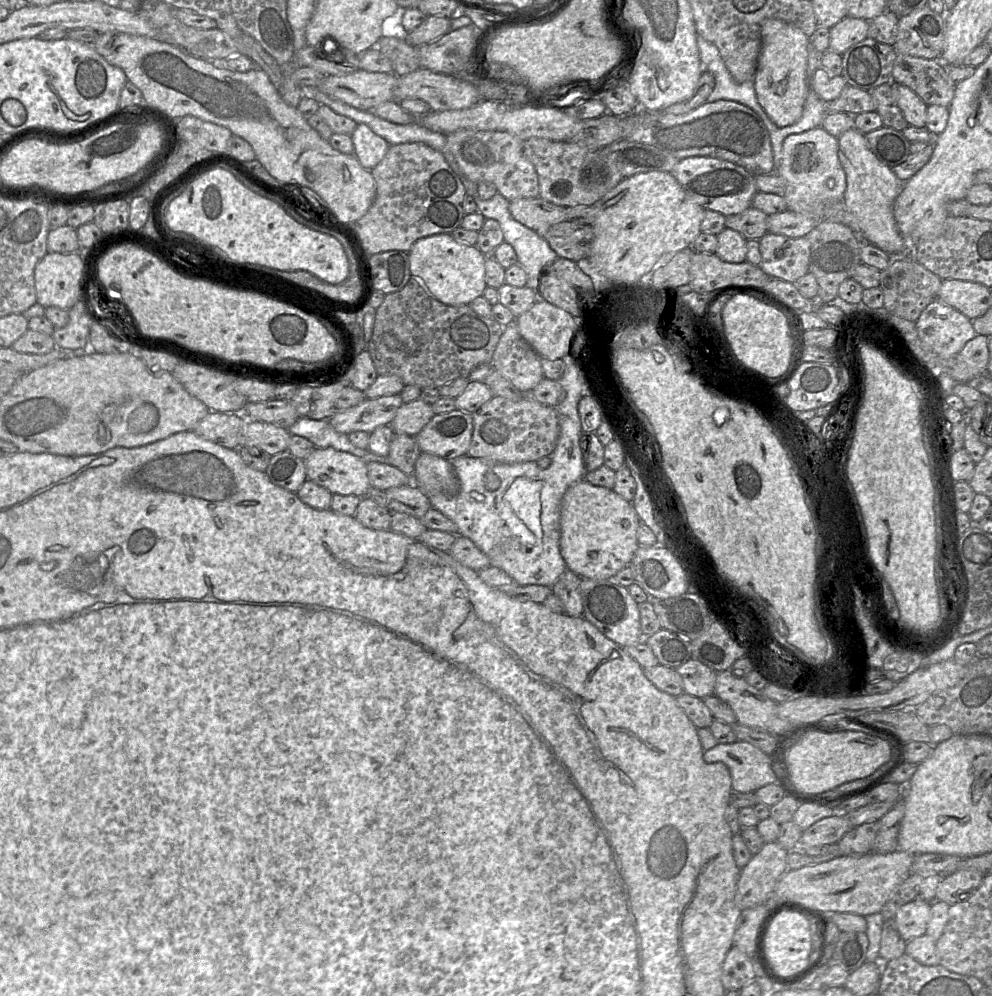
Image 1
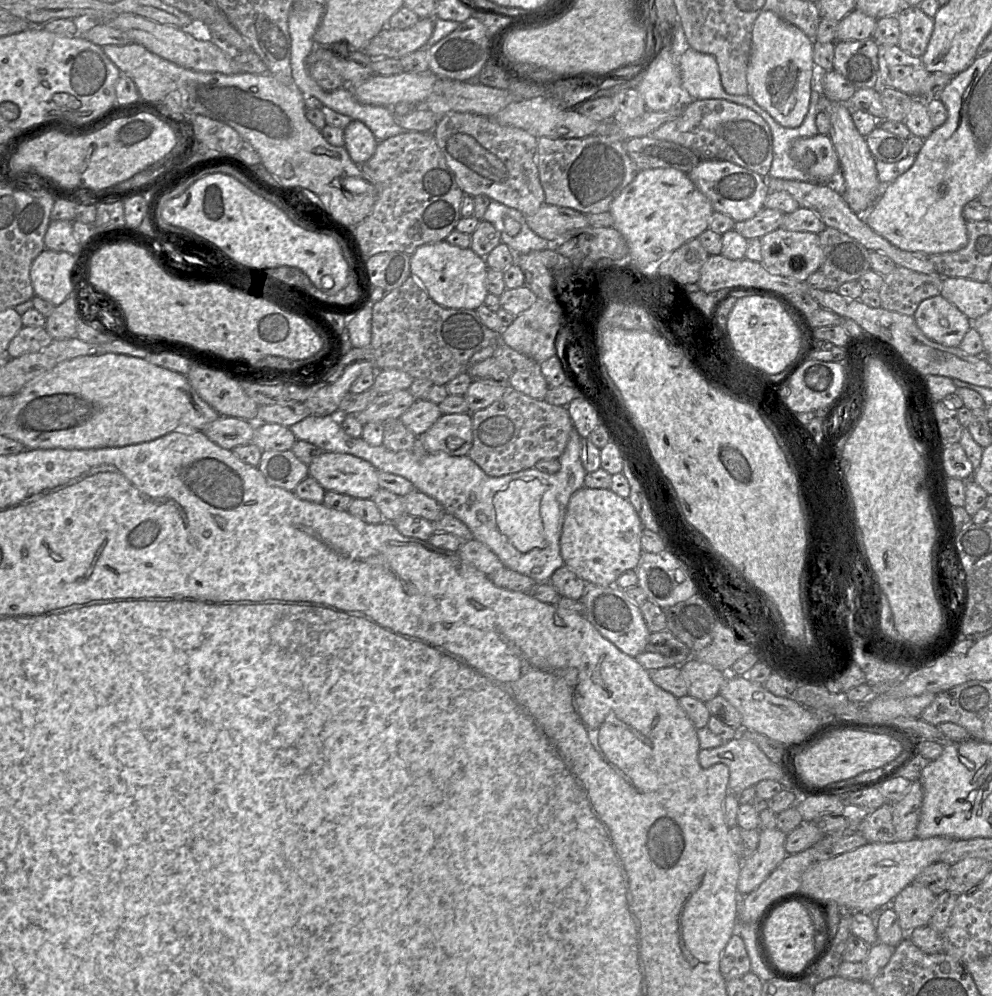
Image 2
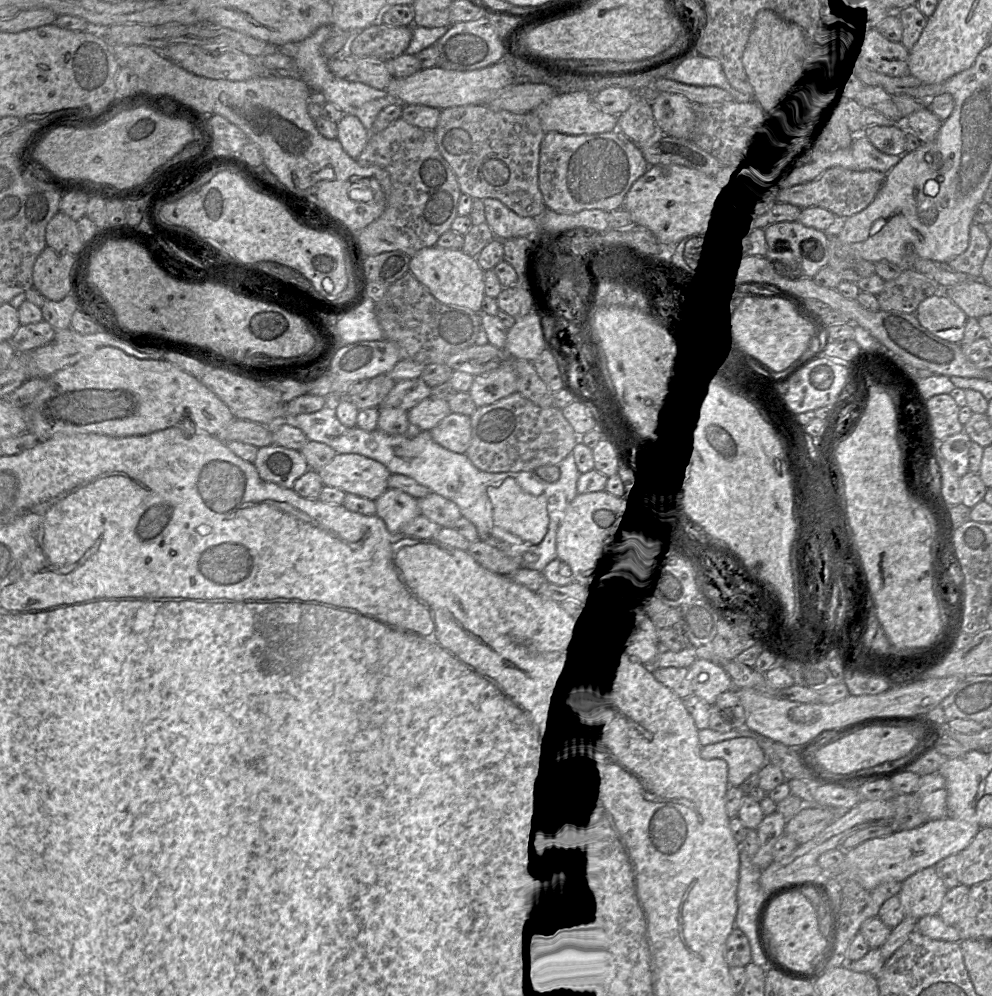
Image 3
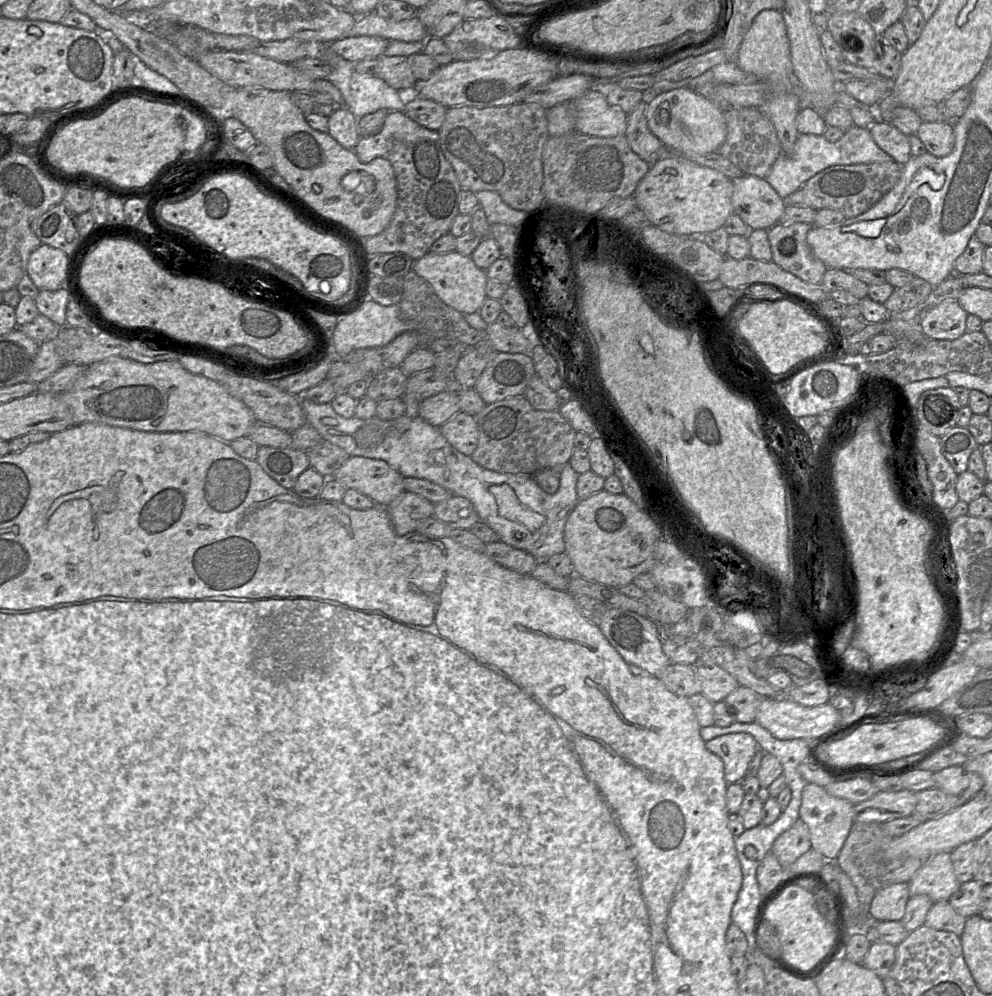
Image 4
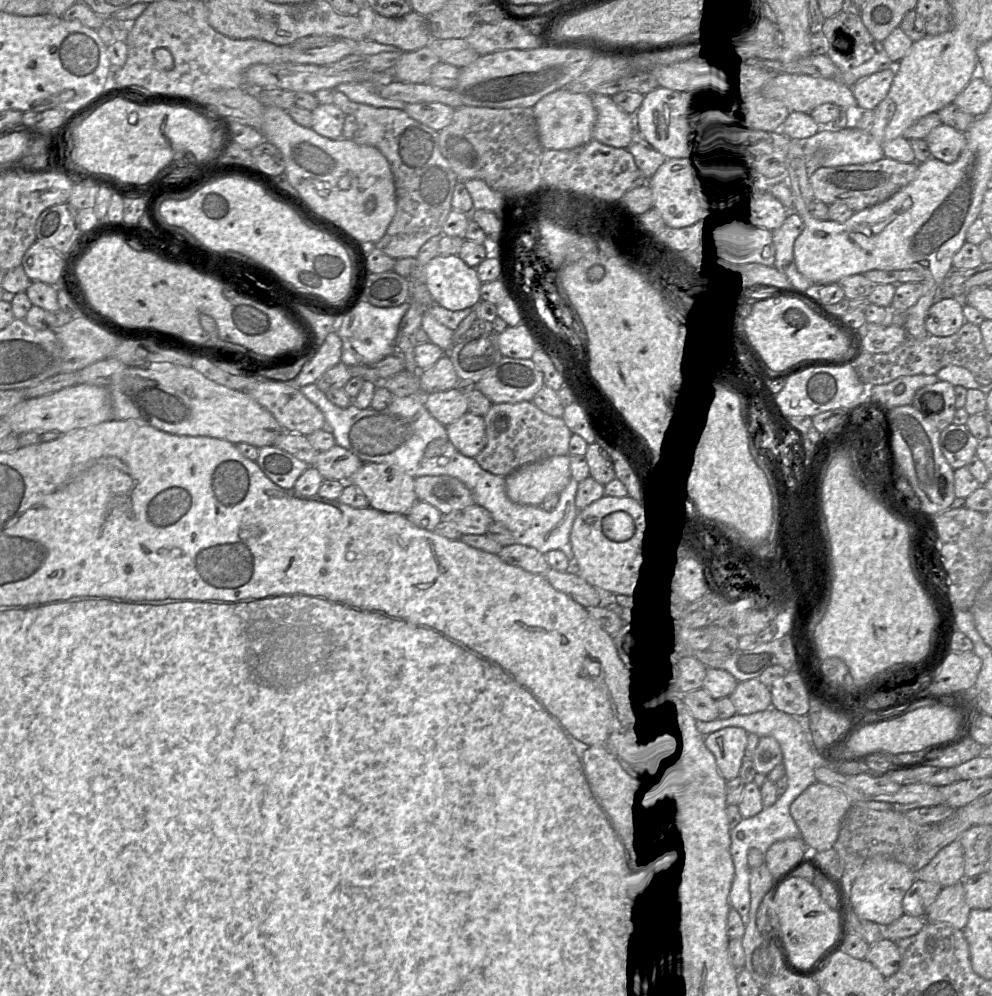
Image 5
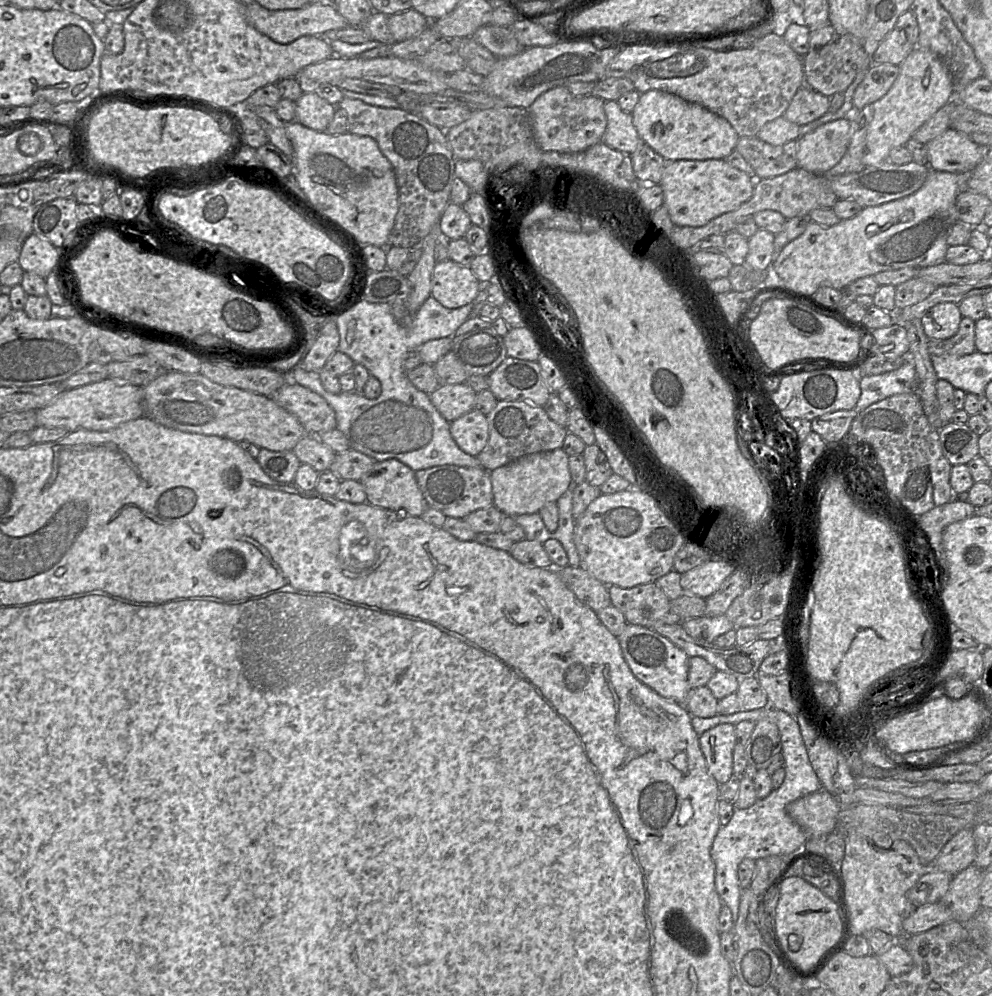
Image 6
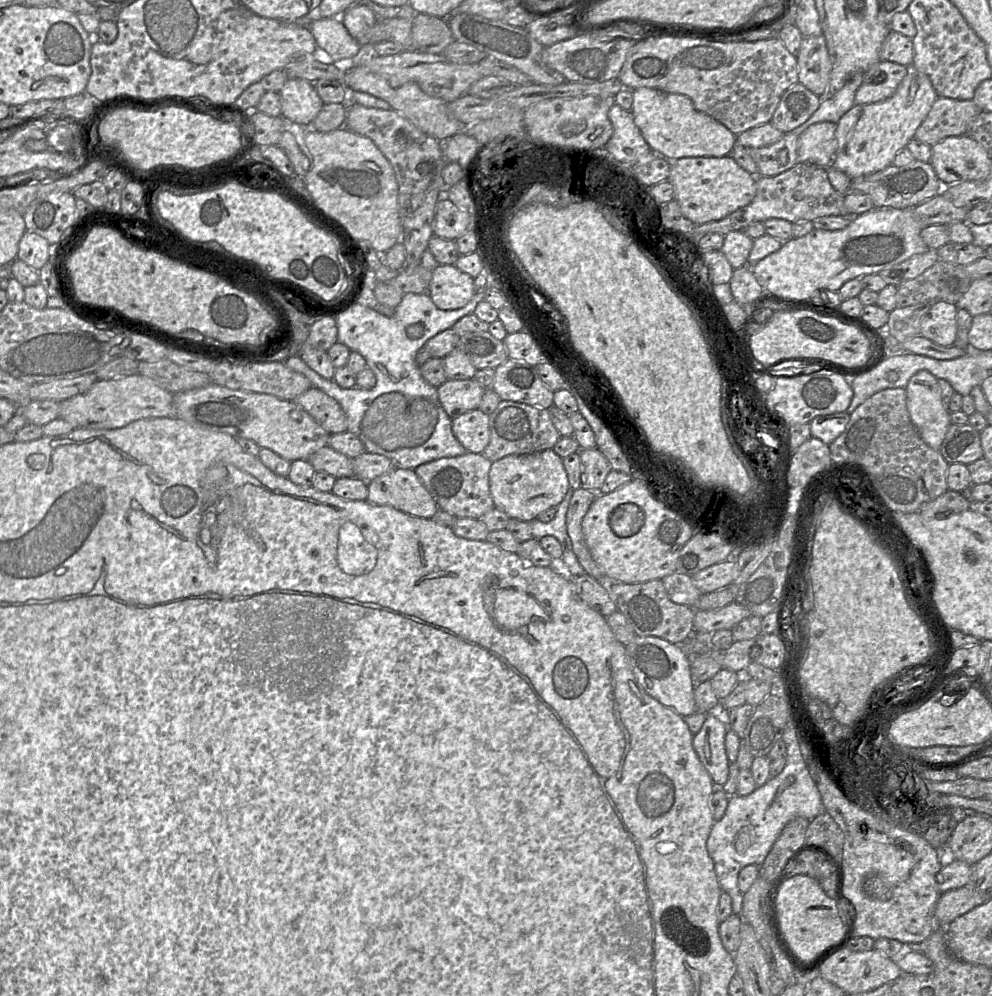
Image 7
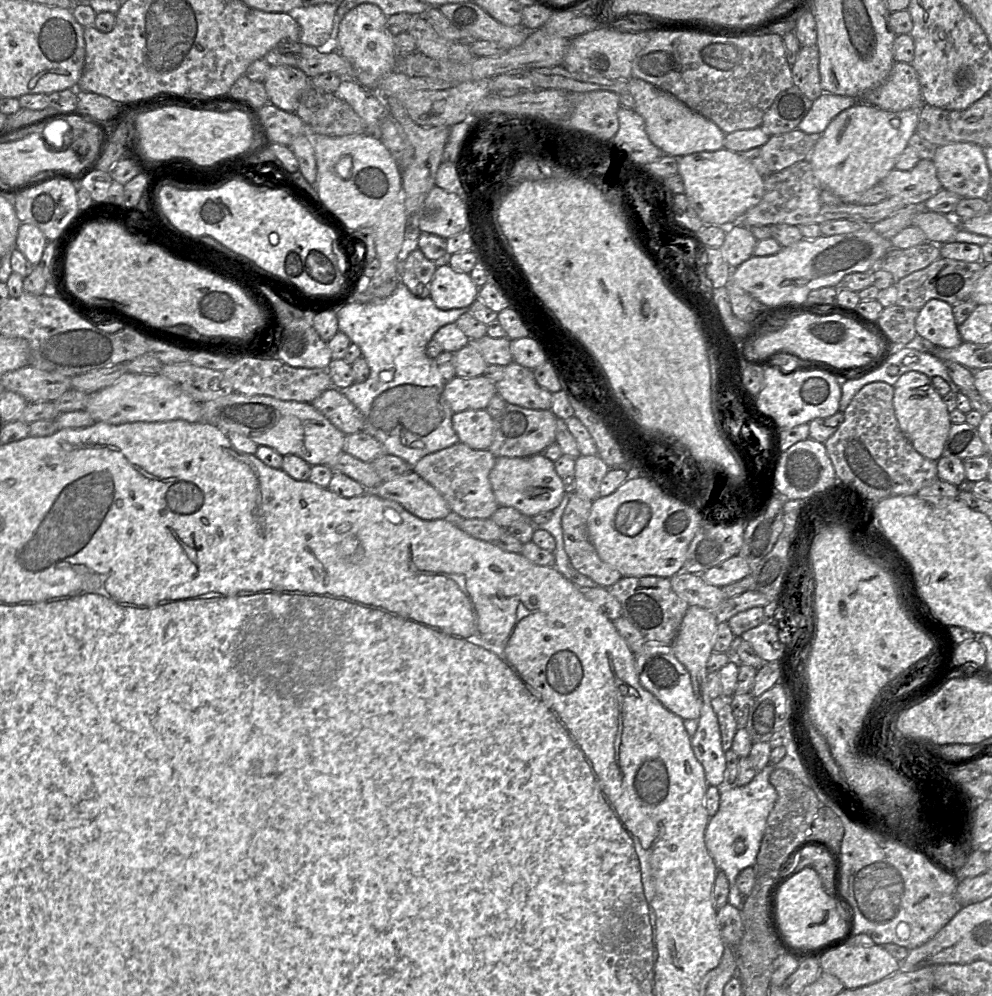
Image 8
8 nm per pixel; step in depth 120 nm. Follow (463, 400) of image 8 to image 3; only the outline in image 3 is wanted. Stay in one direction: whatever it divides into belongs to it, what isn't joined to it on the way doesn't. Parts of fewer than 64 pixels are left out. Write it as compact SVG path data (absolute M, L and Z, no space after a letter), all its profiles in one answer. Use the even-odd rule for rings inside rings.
M428 397L408 410L408 421L422 431L430 431L442 419L451 413L448 401L437 397Z

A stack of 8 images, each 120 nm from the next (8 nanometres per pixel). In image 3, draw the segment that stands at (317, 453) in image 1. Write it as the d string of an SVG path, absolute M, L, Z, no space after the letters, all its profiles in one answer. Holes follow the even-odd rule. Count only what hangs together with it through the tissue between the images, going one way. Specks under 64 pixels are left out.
M337 454L318 474L324 485L373 501L388 489L391 475L380 462L359 454Z

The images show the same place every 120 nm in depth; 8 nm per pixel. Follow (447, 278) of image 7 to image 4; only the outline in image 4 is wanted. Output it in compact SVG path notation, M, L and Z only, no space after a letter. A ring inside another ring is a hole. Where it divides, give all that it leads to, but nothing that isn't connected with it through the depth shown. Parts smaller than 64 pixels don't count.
M456 251L428 252L414 260L412 270L428 282L441 301L463 314L479 311L486 299L486 270L478 268L470 256L461 255Z

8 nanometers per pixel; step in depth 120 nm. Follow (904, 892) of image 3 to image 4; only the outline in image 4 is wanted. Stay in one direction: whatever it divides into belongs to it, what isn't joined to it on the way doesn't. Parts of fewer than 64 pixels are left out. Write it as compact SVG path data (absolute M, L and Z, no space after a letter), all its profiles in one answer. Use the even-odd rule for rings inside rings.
M941 852L927 859L908 885L910 897L925 894L933 903L949 901L960 885L953 870L951 854Z

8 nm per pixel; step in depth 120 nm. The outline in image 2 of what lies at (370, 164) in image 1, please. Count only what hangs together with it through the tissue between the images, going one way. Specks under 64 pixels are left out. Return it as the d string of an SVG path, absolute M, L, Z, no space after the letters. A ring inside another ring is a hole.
M352 120L344 129L344 140L351 160L356 164L368 161L376 151L378 140L361 121Z

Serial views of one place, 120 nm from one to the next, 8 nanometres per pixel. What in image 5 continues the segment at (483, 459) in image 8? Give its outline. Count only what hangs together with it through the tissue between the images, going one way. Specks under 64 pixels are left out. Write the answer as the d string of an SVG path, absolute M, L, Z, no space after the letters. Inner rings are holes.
M448 475L414 478L414 490L420 501L431 504L443 516L475 503L470 490L460 480Z

